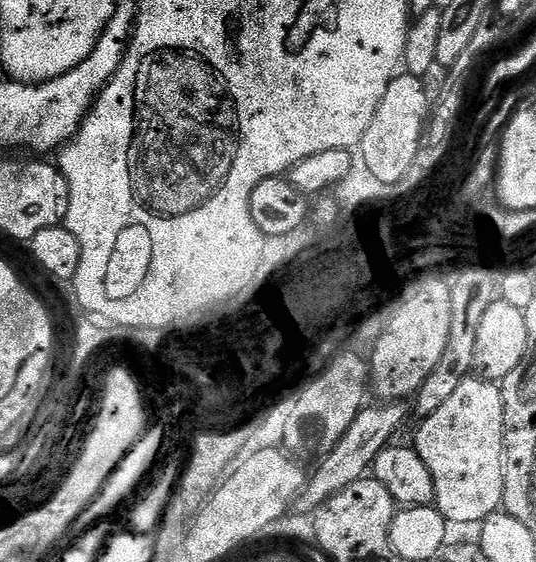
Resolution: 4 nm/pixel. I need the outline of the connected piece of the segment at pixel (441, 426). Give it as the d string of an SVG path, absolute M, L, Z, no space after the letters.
M480 375L462 379L459 387L447 397L437 411L417 426L417 454L427 463L431 479L435 483L433 500L435 508L445 516L446 522L457 525L480 526L503 505L503 479L505 478L505 412L503 389L498 382Z

